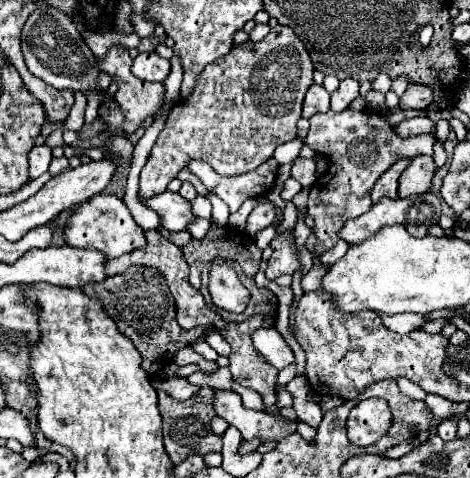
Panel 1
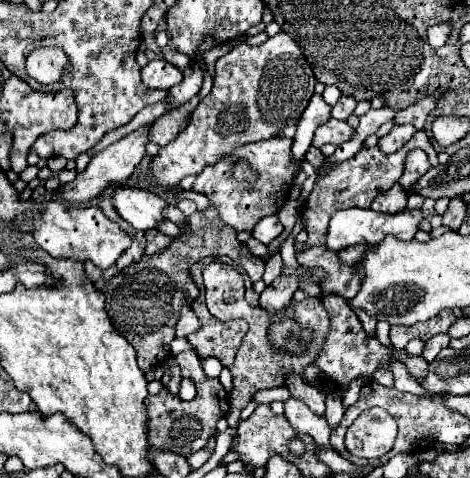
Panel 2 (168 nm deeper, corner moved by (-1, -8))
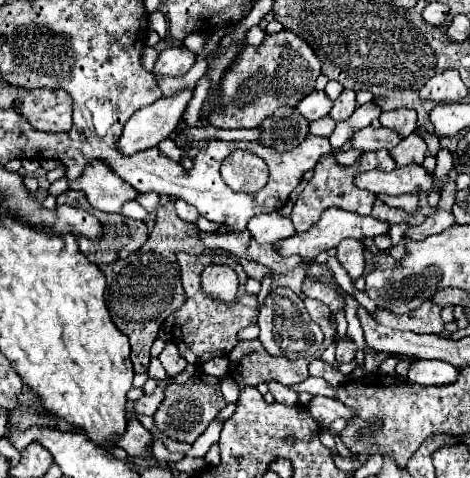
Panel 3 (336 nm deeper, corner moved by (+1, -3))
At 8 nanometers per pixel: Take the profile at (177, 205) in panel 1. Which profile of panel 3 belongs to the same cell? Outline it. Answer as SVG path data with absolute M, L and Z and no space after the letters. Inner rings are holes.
M91 163L83 173L83 179L69 181L69 189L83 189L89 203L107 213L121 213L121 207L127 201L137 199L137 191L127 187L127 183L123 183L113 171L107 171L107 165L103 163Z

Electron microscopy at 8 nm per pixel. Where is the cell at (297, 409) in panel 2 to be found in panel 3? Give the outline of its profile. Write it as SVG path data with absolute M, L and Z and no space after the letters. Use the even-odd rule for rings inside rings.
M269 381L269 391L273 393L275 401L281 403L281 405L287 405L287 407L297 407L297 405L299 405L299 397L297 397L297 393L291 391L289 387L283 387L281 383Z

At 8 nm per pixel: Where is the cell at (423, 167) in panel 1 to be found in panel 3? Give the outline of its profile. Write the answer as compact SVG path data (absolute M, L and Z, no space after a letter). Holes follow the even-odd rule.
M411 133L409 137L401 139L401 143L397 147L393 147L389 153L393 155L397 167L405 167L411 163L421 165L425 159L425 153L427 153L427 145L419 135Z

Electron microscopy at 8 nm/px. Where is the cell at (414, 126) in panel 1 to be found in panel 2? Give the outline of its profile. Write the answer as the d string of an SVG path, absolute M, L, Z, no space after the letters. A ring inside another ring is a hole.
M393 126L393 130L391 130L387 136L379 138L377 148L379 148L381 152L385 152L385 154L393 154L393 152L397 152L401 146L405 146L405 142L407 142L415 132L417 132L417 130L411 128L411 126Z

